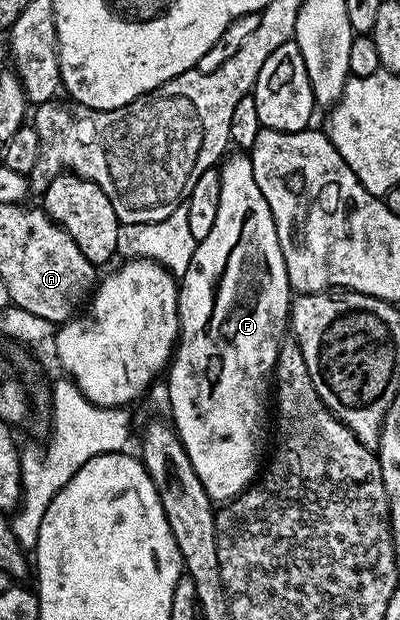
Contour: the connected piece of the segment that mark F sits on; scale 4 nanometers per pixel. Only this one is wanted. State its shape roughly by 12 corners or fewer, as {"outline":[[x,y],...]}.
{"outline":[[252,158],[179,279],[172,426],[203,489],[258,478],[287,265]]}

